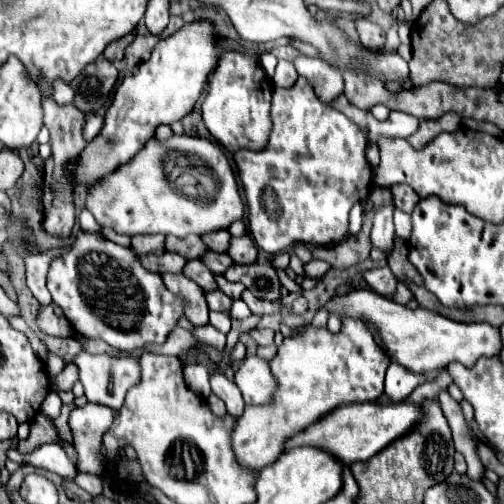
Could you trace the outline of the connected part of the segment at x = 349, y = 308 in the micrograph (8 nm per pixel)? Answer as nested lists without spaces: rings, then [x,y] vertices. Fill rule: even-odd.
[[[370,289],[352,291],[346,297],[332,299],[326,309],[330,313],[336,313],[342,317],[356,317],[356,319],[370,319],[388,349],[390,359],[400,363],[402,367],[414,371],[414,373],[426,373],[448,367],[452,361],[458,361],[462,365],[474,365],[480,357],[494,357],[502,351],[500,341],[500,329],[482,321],[482,323],[458,323],[452,321],[436,311],[428,309],[408,309],[406,305],[398,305],[386,297],[380,297],[378,293],[372,293]]]

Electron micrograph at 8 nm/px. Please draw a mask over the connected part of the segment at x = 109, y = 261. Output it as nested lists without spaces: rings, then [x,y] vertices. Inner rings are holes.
[[[86,231],[76,235],[68,253],[52,259],[46,287],[76,333],[102,339],[120,351],[142,349],[148,343],[162,345],[184,317],[186,307],[184,297],[168,293],[162,277],[144,269],[132,249]]]

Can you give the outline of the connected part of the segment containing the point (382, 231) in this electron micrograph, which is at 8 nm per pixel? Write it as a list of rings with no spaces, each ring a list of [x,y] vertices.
[[[384,205],[374,215],[374,227],[372,227],[372,245],[392,251],[394,247],[394,205]]]

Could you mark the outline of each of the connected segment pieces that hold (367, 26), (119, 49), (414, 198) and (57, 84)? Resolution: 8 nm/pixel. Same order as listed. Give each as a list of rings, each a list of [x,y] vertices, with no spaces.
[[[356,19],[356,31],[360,41],[368,49],[382,49],[384,47],[384,31],[368,19]]]
[[[136,29],[132,31],[132,33],[128,33],[126,37],[122,37],[122,39],[118,39],[118,41],[112,41],[106,49],[104,49],[104,57],[108,59],[108,61],[116,61],[116,59],[122,59],[124,57],[124,51],[126,51],[126,47],[132,43],[136,39]]]
[[[392,185],[390,191],[394,197],[394,205],[404,213],[412,213],[416,203],[420,201],[420,197],[416,195],[416,191],[410,185]]]
[[[58,80],[54,82],[54,91],[52,97],[60,105],[73,103],[75,96],[74,90],[64,82]]]

